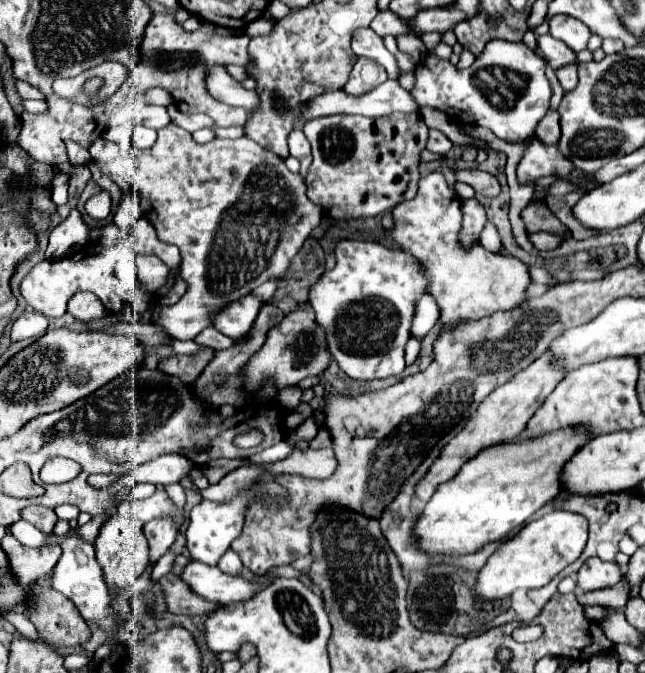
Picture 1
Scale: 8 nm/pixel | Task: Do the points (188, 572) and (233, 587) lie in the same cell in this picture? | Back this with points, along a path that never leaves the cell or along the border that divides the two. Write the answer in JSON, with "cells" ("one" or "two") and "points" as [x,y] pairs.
{"cells":"one","points":[[201,570]]}

